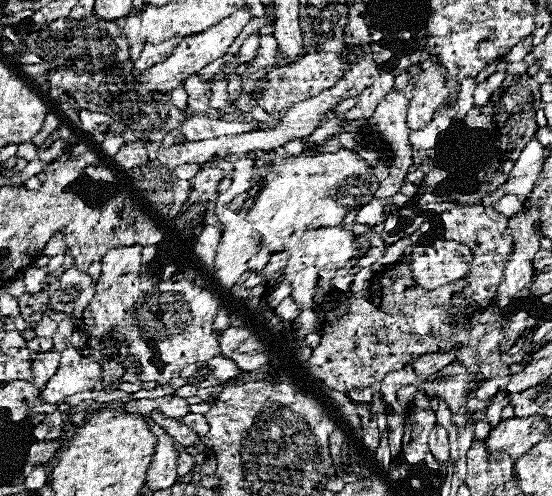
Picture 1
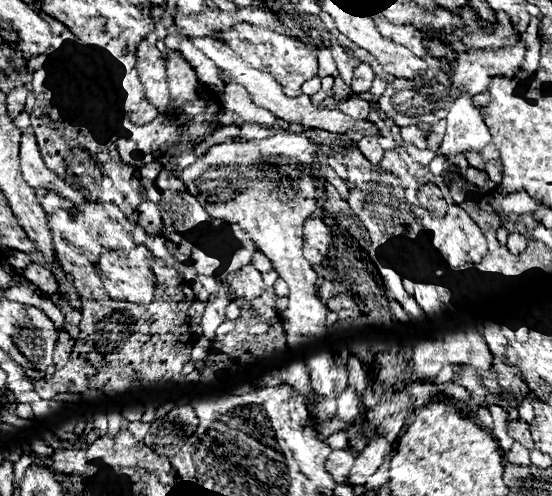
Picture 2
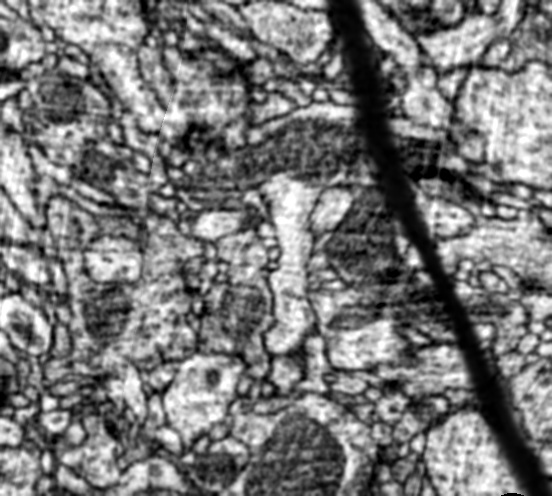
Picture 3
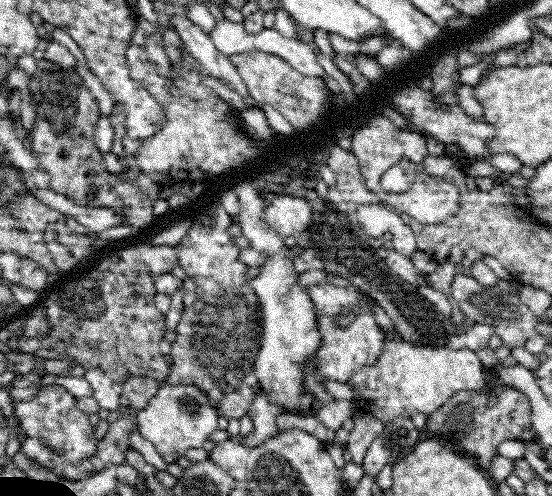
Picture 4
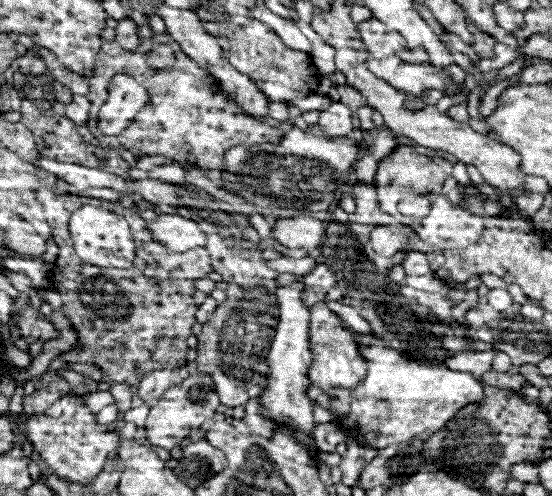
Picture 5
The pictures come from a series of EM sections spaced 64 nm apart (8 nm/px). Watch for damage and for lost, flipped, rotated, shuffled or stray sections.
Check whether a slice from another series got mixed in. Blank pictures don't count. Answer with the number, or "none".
none

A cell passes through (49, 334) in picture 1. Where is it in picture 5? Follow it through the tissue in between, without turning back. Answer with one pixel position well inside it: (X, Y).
(479, 364)

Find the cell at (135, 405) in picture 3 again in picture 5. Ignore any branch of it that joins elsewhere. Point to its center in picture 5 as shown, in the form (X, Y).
(123, 397)

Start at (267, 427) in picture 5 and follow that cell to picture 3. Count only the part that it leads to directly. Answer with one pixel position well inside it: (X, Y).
(288, 370)

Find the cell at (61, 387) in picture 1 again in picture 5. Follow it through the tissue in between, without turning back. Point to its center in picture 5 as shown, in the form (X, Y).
(397, 402)

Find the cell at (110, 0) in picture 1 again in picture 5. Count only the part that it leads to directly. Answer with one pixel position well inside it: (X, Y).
(450, 16)

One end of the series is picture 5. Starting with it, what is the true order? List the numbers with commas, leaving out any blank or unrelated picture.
5, 4, 3, 2, 1

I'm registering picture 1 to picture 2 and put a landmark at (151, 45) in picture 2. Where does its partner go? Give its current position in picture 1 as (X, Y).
(426, 73)

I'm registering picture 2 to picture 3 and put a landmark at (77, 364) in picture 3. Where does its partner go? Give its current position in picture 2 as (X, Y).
(74, 382)

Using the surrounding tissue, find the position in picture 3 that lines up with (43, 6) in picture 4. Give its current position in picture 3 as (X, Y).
(54, 26)

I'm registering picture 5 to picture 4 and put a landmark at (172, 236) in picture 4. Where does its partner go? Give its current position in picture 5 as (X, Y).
(198, 243)

